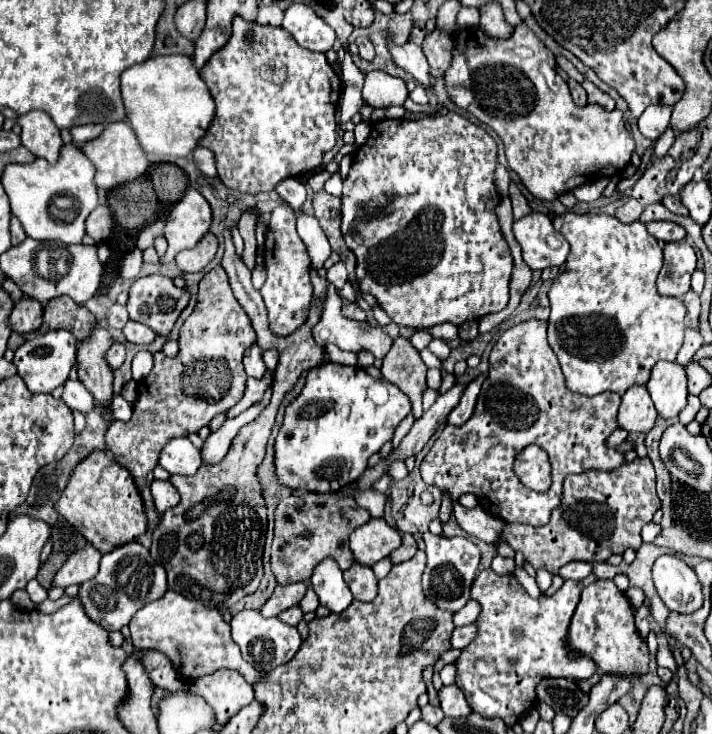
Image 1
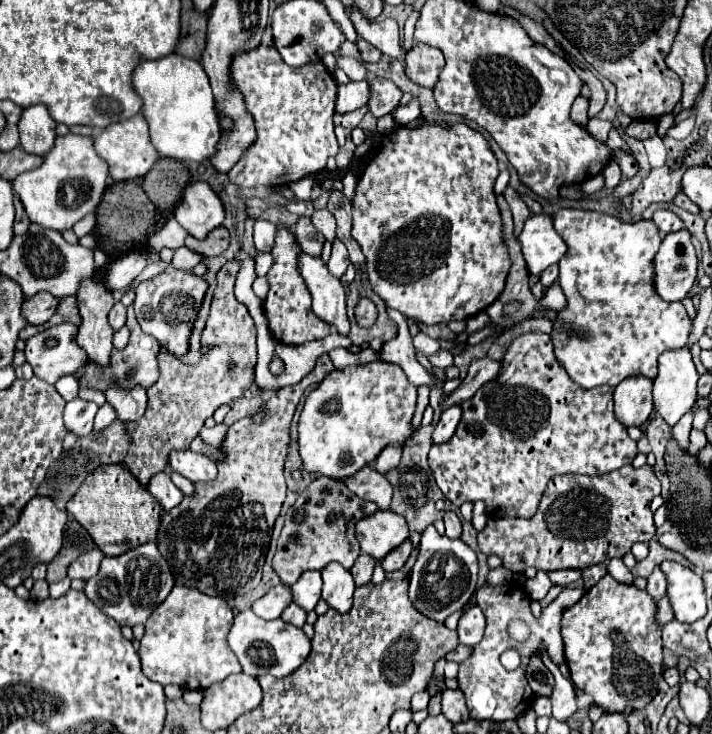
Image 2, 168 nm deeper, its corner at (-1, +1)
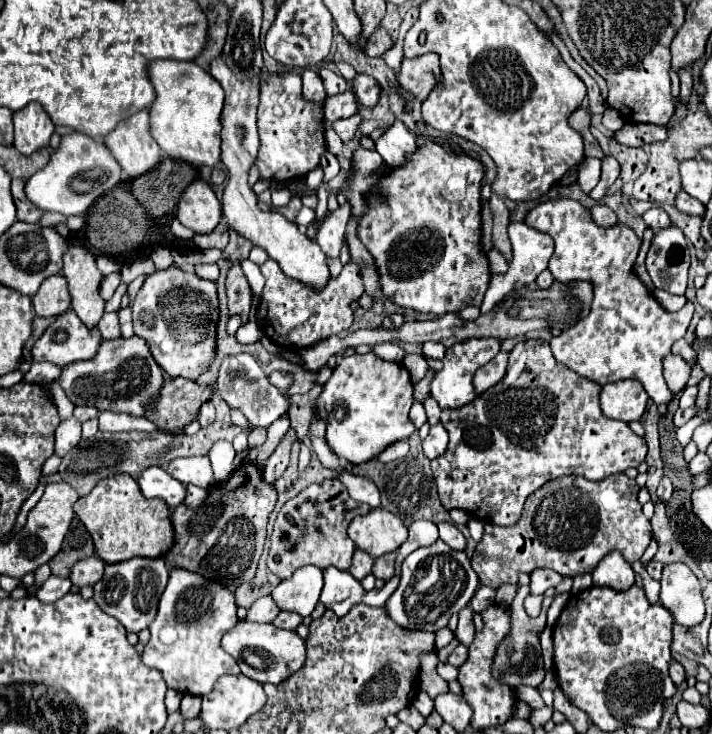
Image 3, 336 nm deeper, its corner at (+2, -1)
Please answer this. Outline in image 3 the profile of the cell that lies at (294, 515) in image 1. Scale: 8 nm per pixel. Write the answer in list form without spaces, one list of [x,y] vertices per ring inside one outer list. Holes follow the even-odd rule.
[[[326,479],[324,483],[306,487],[294,499],[284,503],[276,517],[274,533],[270,537],[272,547],[268,553],[268,569],[280,579],[288,579],[304,565],[314,565],[320,569],[334,565],[338,569],[348,569],[356,545],[348,537],[346,529],[356,515],[364,513],[366,505],[350,499],[346,487],[342,487],[338,479]]]

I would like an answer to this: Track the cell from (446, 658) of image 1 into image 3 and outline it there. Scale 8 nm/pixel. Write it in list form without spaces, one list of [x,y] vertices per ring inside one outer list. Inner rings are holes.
[[[458,645],[458,647],[450,653],[448,663],[454,665],[454,667],[460,667],[460,665],[466,661],[466,657],[468,657],[468,647],[466,647],[466,645]]]

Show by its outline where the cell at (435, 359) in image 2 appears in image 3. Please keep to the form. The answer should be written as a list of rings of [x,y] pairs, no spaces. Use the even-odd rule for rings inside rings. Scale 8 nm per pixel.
[[[424,343],[422,347],[422,357],[426,359],[444,359],[444,353],[446,353],[446,347],[442,347],[440,343]]]

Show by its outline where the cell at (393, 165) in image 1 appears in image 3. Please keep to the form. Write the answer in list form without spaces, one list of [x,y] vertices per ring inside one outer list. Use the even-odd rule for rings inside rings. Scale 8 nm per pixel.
[[[428,139],[414,153],[406,155],[404,165],[394,167],[376,183],[376,191],[380,191],[382,199],[378,193],[368,199],[368,211],[358,221],[358,237],[376,261],[382,293],[396,305],[414,309],[418,313],[432,313],[436,317],[446,313],[458,313],[466,305],[482,305],[484,293],[492,277],[486,253],[480,245],[480,189],[484,173],[486,167],[480,159],[474,159],[470,155],[458,155],[454,153],[454,149],[444,147],[434,139]]]

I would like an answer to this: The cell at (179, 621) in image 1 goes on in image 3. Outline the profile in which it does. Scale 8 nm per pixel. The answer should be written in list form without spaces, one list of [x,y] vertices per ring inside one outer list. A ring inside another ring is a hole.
[[[170,571],[170,581],[166,591],[160,597],[160,607],[156,619],[150,623],[150,641],[146,643],[142,651],[142,661],[158,669],[170,689],[176,689],[178,693],[190,693],[190,695],[206,695],[212,691],[214,683],[222,675],[238,675],[240,667],[234,657],[230,657],[222,645],[220,639],[224,633],[238,623],[236,617],[236,603],[234,603],[234,593],[218,583],[210,583],[206,579],[198,579],[198,575],[190,575],[190,571]]]

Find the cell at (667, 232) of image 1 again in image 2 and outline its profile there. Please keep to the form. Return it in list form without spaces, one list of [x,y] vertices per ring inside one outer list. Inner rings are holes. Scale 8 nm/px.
[[[657,211],[657,213],[653,215],[653,221],[655,221],[655,225],[659,227],[659,231],[661,231],[663,235],[673,233],[673,231],[677,231],[677,229],[683,227],[683,221],[681,221],[673,211]]]

